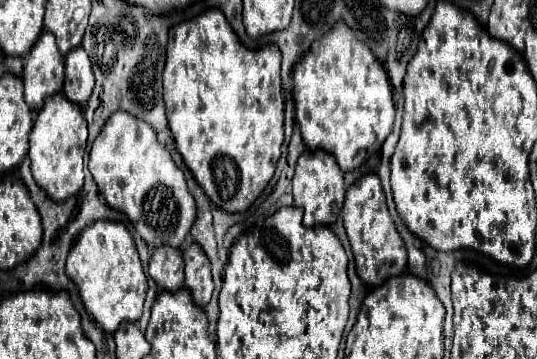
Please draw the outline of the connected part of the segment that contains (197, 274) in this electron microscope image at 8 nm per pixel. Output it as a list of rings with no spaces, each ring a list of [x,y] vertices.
[[[193,243],[183,251],[185,259],[185,287],[189,289],[197,307],[205,307],[211,301],[213,293],[213,279],[211,279],[211,265],[203,249]]]

